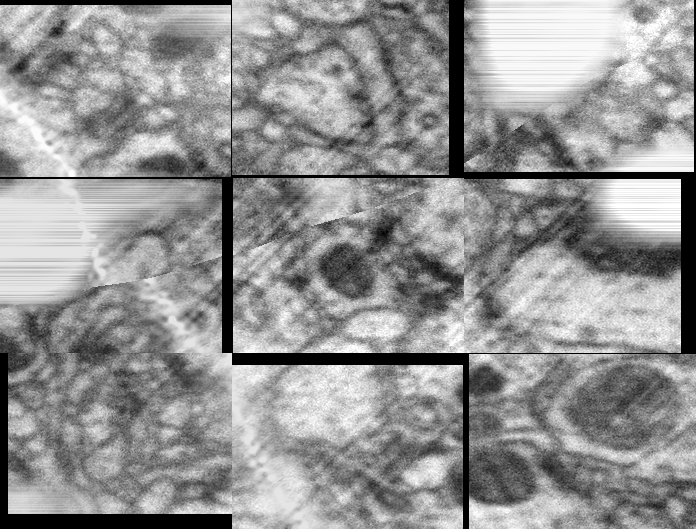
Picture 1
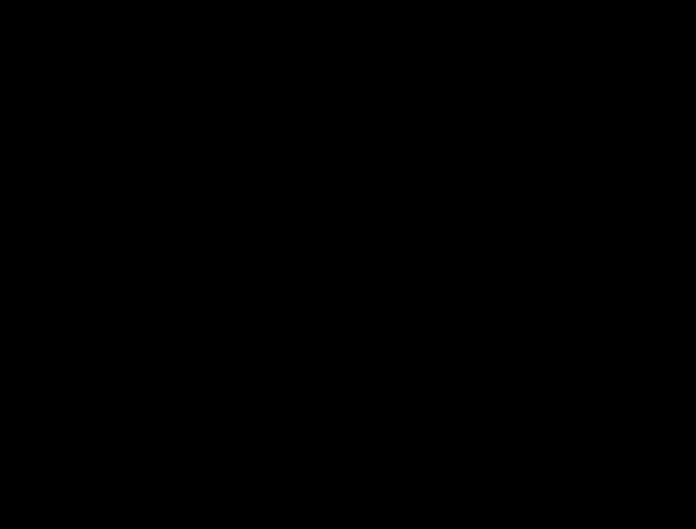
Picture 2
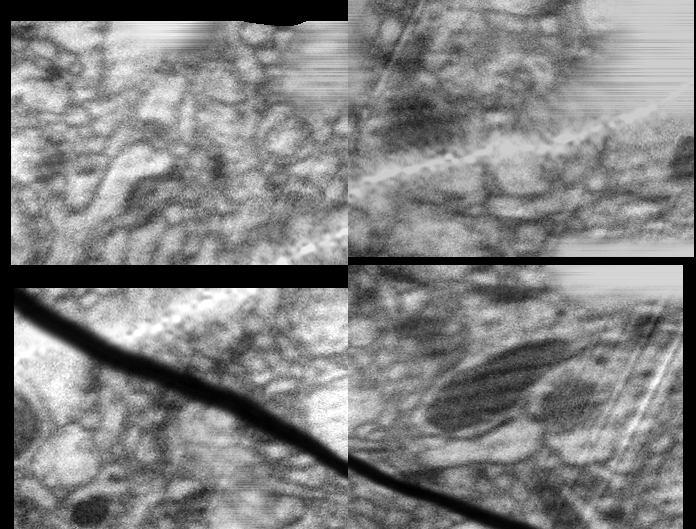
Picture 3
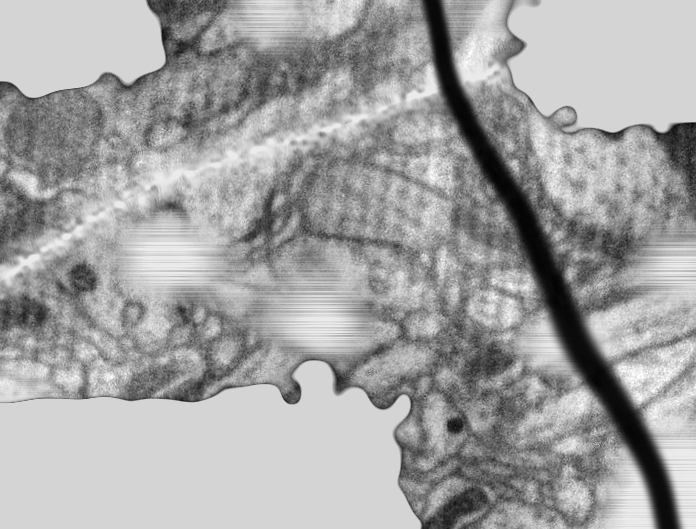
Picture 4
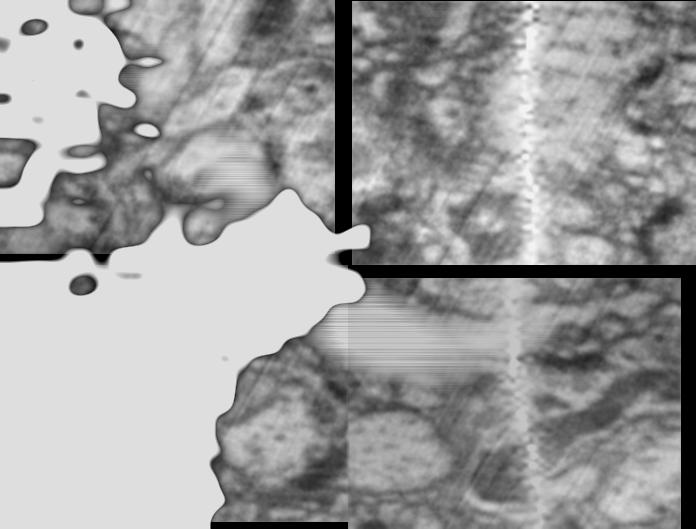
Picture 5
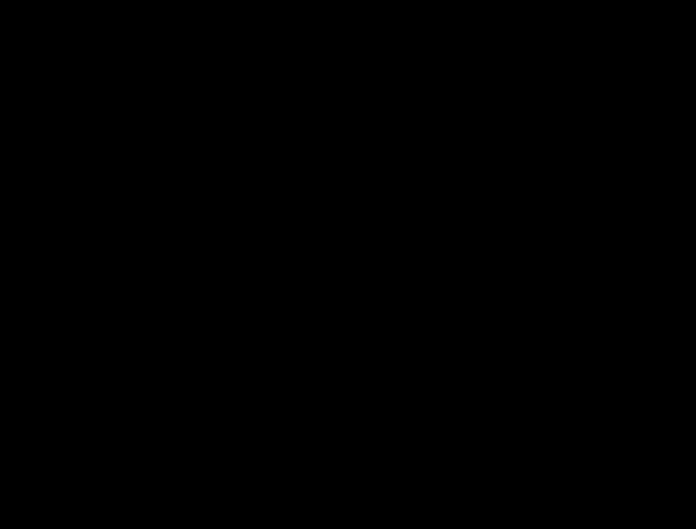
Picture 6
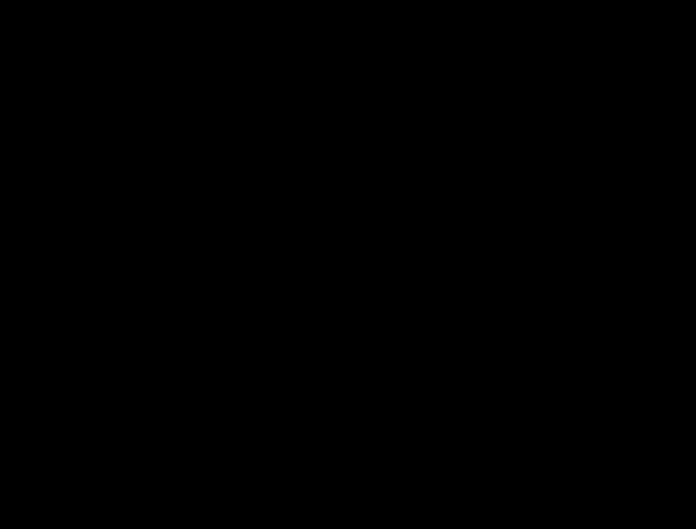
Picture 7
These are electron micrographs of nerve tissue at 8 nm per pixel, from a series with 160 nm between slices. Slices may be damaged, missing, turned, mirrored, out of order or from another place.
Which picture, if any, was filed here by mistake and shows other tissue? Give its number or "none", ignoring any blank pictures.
4

